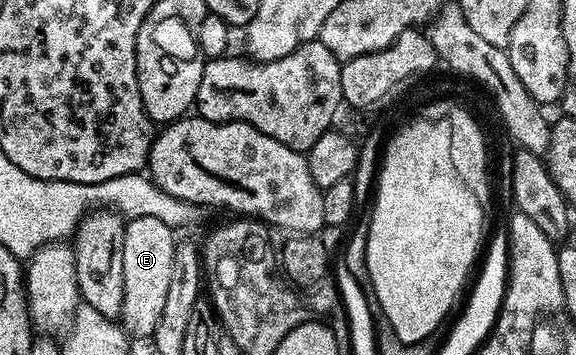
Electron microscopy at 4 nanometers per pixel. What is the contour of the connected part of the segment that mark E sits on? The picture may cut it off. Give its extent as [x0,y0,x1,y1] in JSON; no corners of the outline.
[120,218,175,337]

